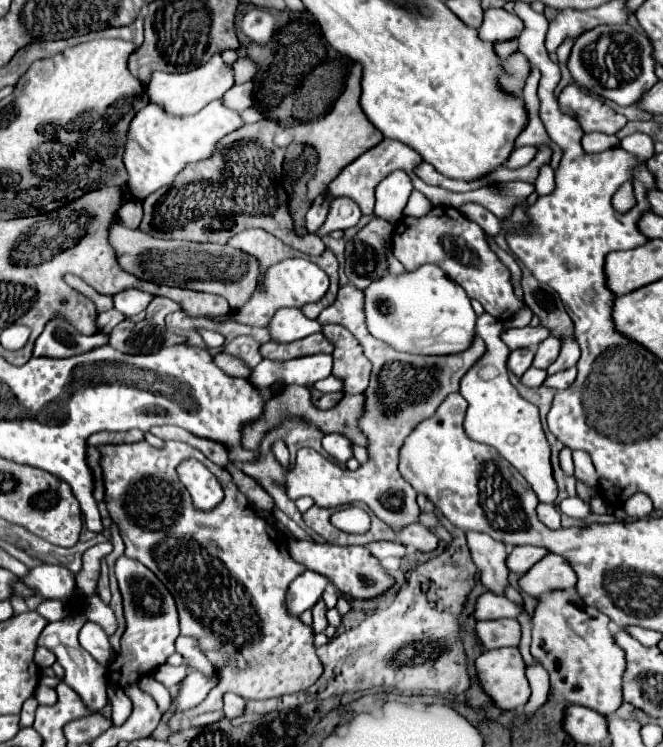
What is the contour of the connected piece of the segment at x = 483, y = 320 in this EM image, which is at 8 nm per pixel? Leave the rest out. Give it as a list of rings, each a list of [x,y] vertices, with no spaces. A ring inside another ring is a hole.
[[[482,313],[476,323],[476,333],[484,339],[488,351],[474,365],[460,383],[460,395],[468,401],[468,411],[464,419],[464,431],[472,441],[494,447],[512,467],[528,481],[528,485],[538,495],[540,503],[554,503],[558,497],[558,485],[552,475],[550,465],[550,445],[544,437],[538,407],[526,401],[508,379],[506,359],[510,349],[500,339],[502,323],[488,313]]]

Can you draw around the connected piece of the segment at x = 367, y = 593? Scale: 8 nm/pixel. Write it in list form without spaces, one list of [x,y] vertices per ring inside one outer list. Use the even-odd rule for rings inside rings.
[[[290,541],[288,545],[290,545],[290,555],[298,563],[306,565],[306,569],[326,575],[338,587],[340,593],[346,593],[350,597],[360,597],[360,599],[376,597],[394,583],[394,579],[382,569],[378,559],[372,557],[366,547],[338,547],[314,541]]]

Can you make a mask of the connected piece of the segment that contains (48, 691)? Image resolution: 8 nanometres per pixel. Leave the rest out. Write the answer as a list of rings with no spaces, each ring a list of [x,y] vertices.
[[[40,684],[34,694],[40,705],[53,705],[57,701],[57,693],[55,689],[44,684]]]

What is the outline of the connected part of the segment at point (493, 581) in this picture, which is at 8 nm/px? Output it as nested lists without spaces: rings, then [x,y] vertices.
[[[466,531],[468,547],[476,567],[480,569],[480,581],[494,593],[504,593],[508,585],[508,567],[506,567],[506,551],[504,545],[494,541],[486,533]]]

